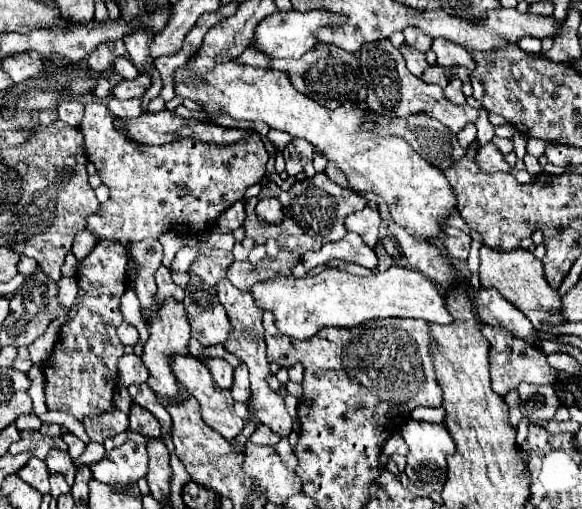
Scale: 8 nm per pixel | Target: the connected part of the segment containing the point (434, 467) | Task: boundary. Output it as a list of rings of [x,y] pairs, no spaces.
[[[406,419],[402,423],[402,437],[408,445],[408,465],[406,465],[406,475],[408,479],[416,485],[426,489],[428,493],[432,491],[442,491],[444,487],[444,479],[448,477],[448,463],[446,457],[456,453],[456,445],[448,433],[448,429],[444,425],[432,425],[432,423],[424,423],[424,421],[414,421],[414,419]]]

